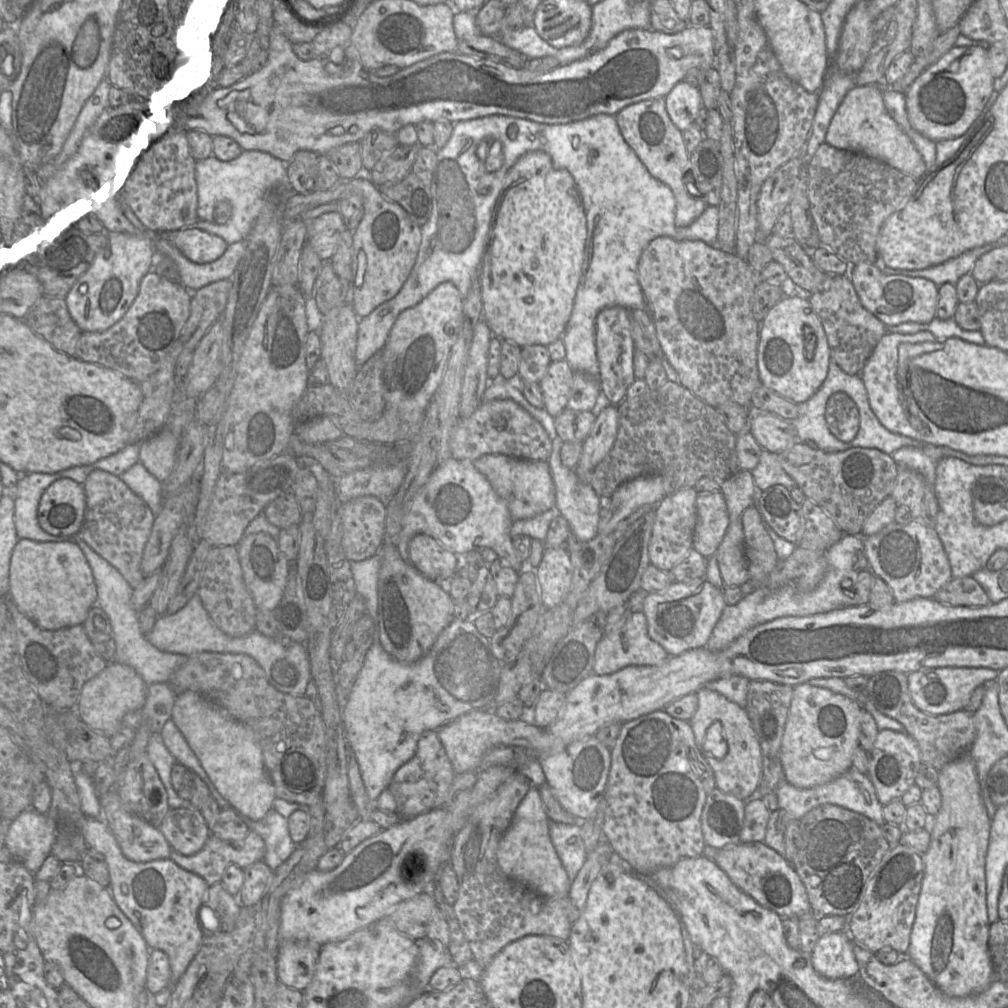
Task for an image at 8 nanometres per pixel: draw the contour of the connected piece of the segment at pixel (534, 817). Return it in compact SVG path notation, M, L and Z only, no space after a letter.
M532 785L518 805L509 828L499 841L497 861L506 876L540 895L568 896L572 882L552 844L549 821L539 789Z

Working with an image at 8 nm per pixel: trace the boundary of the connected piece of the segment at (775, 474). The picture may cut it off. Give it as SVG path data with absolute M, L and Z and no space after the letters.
M762 449L757 466L751 471L757 491L765 491L773 485L783 485L791 490L797 483L784 471L779 454Z

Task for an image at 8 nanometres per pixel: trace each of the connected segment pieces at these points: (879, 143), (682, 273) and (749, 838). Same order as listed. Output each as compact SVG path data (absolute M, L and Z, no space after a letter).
M878 84L854 86L845 95L831 120L825 143L887 164L915 180L921 180L928 172L912 140L888 114Z
M661 236L653 239L641 253L638 280L662 353L676 372L680 385L714 408L726 402L751 406L752 393L761 384L757 367L761 322L754 319L751 307L758 275L746 260L701 240L677 241Z
M750 798L746 801L740 843L763 842L771 811L767 809L762 798Z

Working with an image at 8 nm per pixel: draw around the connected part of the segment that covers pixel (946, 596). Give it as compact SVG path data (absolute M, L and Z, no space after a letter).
M971 576L951 578L933 599L950 606L984 607L991 603L984 589Z

